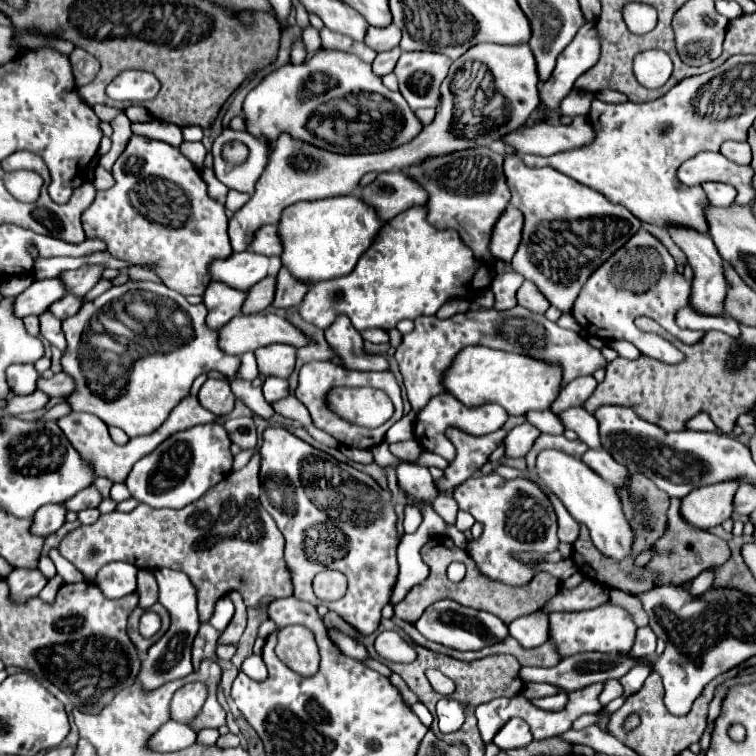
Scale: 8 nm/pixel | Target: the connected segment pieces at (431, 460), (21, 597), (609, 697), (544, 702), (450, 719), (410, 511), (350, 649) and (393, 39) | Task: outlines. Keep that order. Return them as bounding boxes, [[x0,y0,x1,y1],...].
[[414,451,449,470],[6,568,46,604],[600,678,622,706],[530,692,568,710],[436,697,465,733],[404,506,422,534],[328,628,369,661],[364,24,400,52]]

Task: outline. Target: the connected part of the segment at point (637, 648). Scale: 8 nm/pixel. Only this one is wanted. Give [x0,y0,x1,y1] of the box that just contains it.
[620,626,656,658]

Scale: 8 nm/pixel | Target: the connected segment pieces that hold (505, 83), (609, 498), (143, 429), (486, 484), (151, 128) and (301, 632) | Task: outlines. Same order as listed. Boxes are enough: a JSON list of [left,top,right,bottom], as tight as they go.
[[228,44,538,252],[536,450,632,560],[62,282,274,436],[454,474,560,586],[131,118,182,148],[276,626,318,676]]

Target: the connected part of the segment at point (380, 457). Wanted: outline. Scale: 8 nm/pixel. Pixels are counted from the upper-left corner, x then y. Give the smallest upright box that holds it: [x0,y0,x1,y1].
[371,442,405,467]

